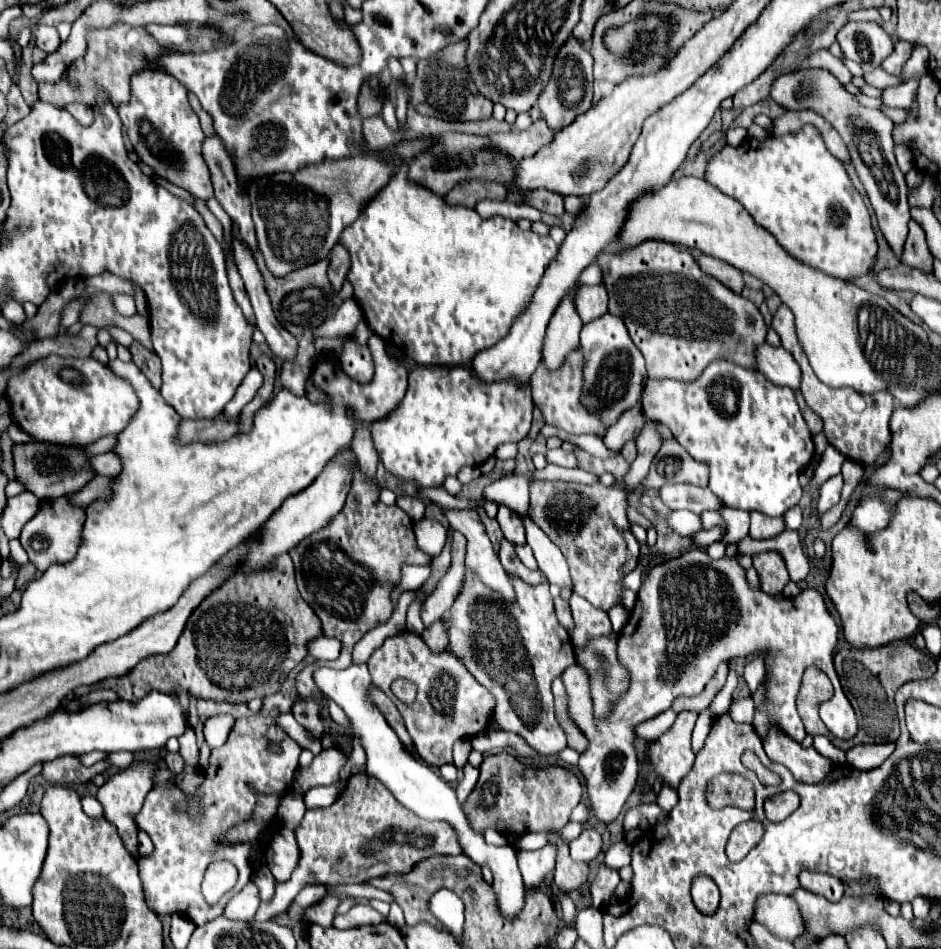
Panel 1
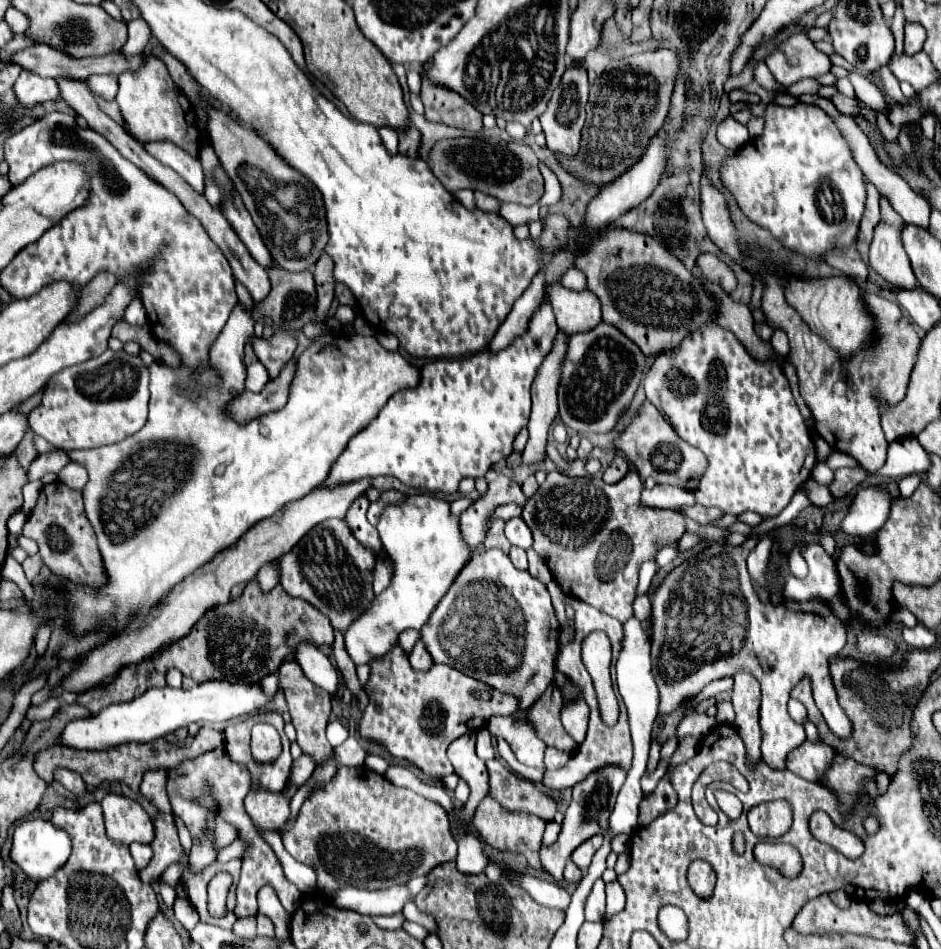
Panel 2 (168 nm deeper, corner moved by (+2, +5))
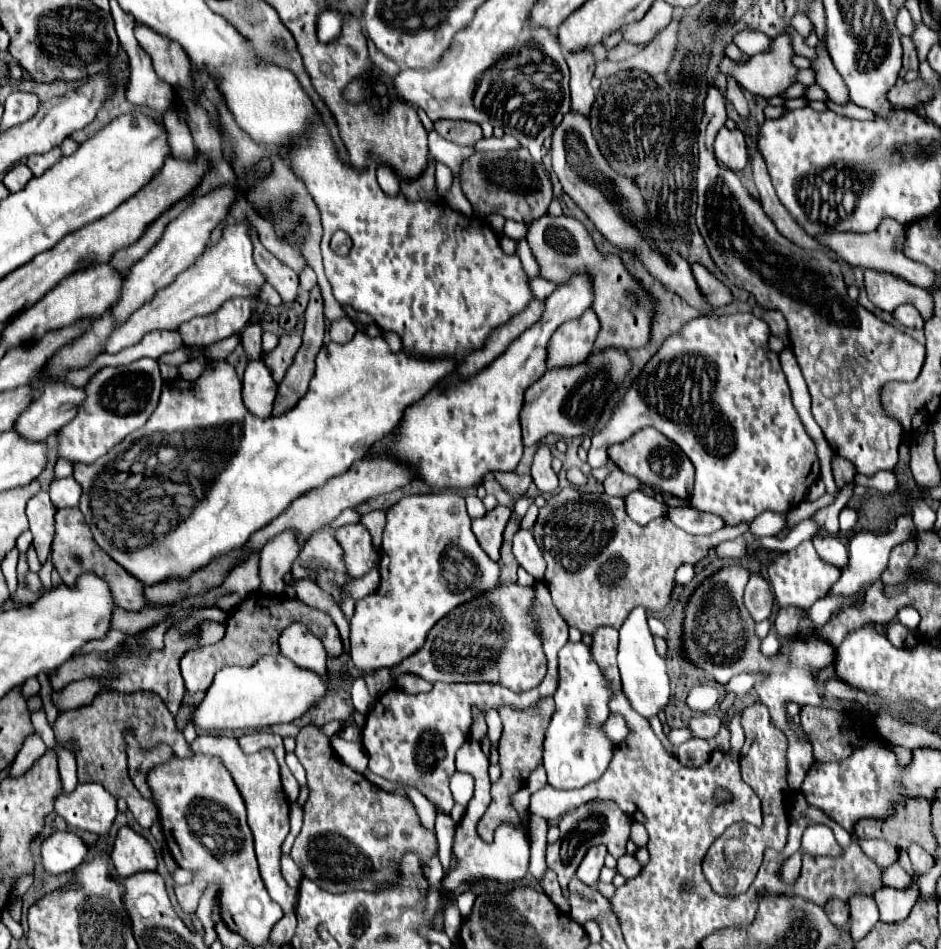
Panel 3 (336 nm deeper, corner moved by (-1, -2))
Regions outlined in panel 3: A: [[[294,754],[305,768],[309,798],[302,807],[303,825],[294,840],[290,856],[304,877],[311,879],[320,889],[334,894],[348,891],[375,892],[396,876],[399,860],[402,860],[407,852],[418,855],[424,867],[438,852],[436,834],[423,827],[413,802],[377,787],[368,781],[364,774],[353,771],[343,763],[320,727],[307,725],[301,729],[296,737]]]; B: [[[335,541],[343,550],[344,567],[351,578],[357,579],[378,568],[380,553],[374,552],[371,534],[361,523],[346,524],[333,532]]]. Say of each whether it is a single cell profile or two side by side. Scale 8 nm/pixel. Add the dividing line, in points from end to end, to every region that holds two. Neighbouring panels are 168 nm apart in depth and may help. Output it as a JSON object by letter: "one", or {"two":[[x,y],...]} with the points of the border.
{"A":"one","B":"one"}

